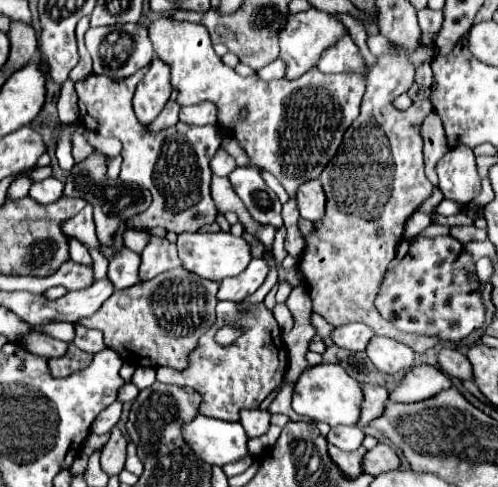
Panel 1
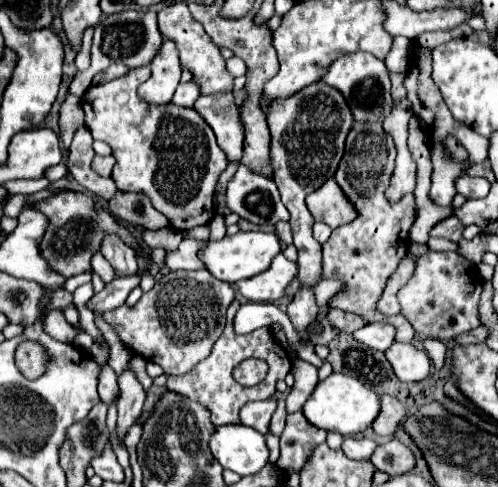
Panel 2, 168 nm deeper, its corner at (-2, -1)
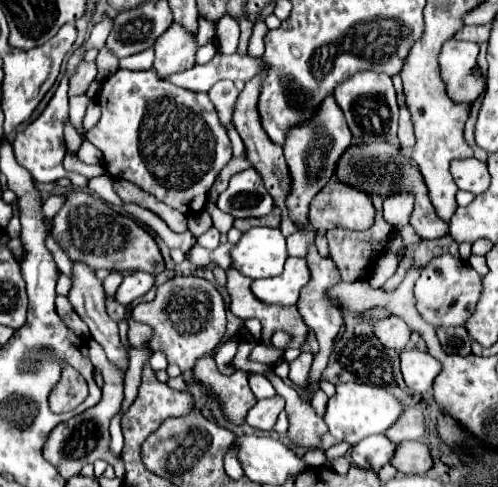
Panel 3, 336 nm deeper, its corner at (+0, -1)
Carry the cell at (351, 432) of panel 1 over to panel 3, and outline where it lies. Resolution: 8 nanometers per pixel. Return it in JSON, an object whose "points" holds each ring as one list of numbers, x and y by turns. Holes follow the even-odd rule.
{"points":[[384,434,368,436,366,440,360,440,352,446,352,460,356,466,372,466,380,468,386,462,390,462,394,454,394,444]]}

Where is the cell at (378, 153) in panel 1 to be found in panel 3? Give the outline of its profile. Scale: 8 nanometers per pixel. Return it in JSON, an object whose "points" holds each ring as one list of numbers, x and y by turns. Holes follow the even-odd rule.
{"points":[[366,192,366,196,370,196,374,208,376,208,376,218,374,224,366,230,366,232,356,232,356,230,344,230,344,228,334,228,328,230,328,248,330,248,330,258,334,260,334,264,338,266,342,280,344,282,358,282,358,280,368,280,372,274,372,266,374,262,380,258,380,254,384,252,384,242,392,236,394,228,384,220,382,216,382,198,378,196,378,192]]}

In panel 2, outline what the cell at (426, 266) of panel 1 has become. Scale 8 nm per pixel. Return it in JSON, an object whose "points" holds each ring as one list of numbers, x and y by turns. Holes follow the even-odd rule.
{"points":[[428,250,416,264,414,276,398,292,402,316,414,326,414,330,426,338,450,340,462,332,480,326,478,300,482,292,480,272,476,266,462,258,458,252,432,252]]}

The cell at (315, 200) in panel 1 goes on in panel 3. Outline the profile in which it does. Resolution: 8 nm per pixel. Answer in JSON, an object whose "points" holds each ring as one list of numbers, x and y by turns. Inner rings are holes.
{"points":[[330,180,310,202,312,228,366,230,374,222,374,206,366,194,340,180]]}

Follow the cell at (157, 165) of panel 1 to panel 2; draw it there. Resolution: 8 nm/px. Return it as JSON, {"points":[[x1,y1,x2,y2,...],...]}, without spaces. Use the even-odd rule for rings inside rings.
{"points":[[140,66,134,68,128,76,92,86,86,90,82,98,82,108,86,114,86,124,88,128,92,128,94,140,104,140,112,148,112,156,116,158,112,180,116,180,116,186,122,192,146,194,152,206,170,220,172,228,184,232,194,226,208,224,212,220,216,182,218,176,224,172,228,160,224,156,224,150,216,144,212,128,194,108,176,106,172,102,154,106,138,96,138,86,148,78,150,78,150,66]]}

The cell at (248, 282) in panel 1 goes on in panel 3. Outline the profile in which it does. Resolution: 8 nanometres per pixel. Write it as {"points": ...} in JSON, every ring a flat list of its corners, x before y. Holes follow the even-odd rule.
{"points":[[288,258,280,276,252,282,254,296,268,304,296,304,300,288,310,280,304,258]]}

